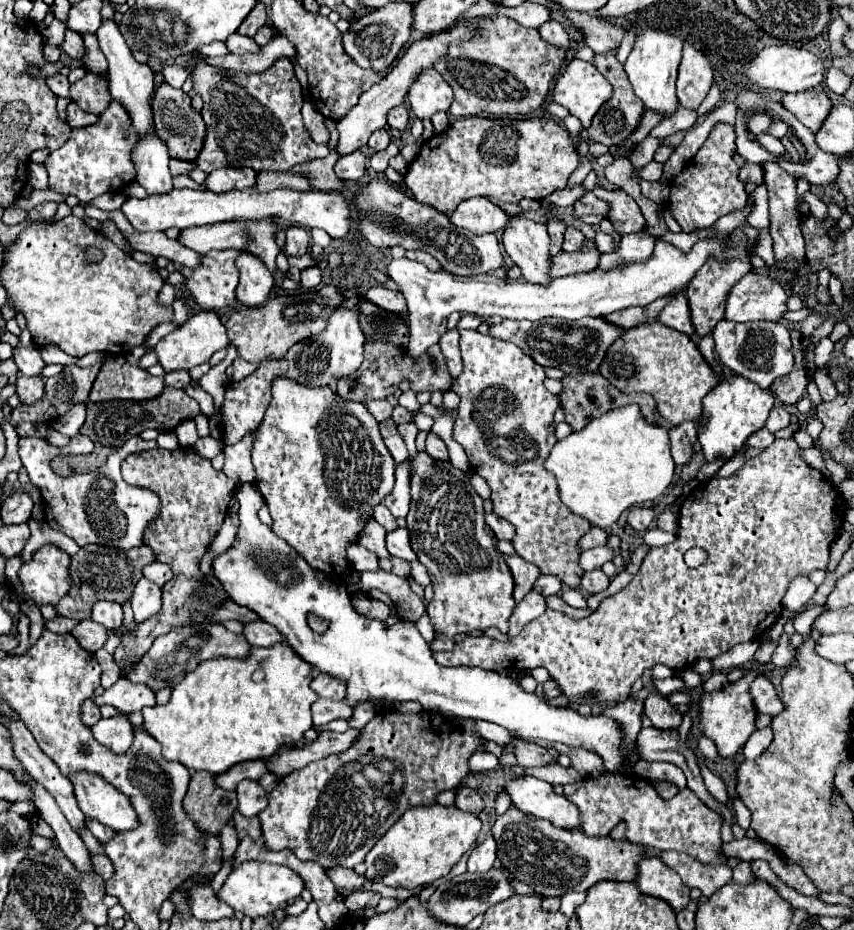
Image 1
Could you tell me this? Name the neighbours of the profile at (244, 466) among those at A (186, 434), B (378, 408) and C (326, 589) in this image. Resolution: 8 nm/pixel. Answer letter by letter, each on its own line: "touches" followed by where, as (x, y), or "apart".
A: apart
B: apart
C: touches (245, 482)

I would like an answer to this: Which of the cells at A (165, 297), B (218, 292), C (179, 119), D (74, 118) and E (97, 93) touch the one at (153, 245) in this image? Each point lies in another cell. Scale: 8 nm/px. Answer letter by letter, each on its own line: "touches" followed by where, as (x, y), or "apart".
A: apart
B: touches (195, 266)
C: apart
D: apart
E: apart

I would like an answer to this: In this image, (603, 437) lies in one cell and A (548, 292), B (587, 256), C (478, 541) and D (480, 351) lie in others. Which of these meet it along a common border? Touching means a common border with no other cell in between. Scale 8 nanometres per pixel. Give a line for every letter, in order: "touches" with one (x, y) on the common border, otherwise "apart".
A: apart
B: apart
C: apart
D: touches (558, 488)

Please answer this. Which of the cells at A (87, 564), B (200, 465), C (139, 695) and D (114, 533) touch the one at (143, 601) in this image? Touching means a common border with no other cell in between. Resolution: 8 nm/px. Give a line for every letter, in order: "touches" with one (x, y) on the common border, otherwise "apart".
A: touches (133, 588)
B: touches (150, 616)
C: apart
D: apart

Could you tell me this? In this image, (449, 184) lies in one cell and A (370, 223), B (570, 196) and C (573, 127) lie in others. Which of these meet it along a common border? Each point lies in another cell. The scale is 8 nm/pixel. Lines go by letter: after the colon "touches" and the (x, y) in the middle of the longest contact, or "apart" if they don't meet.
A: touches (426, 204)
B: touches (555, 191)
C: touches (568, 134)

